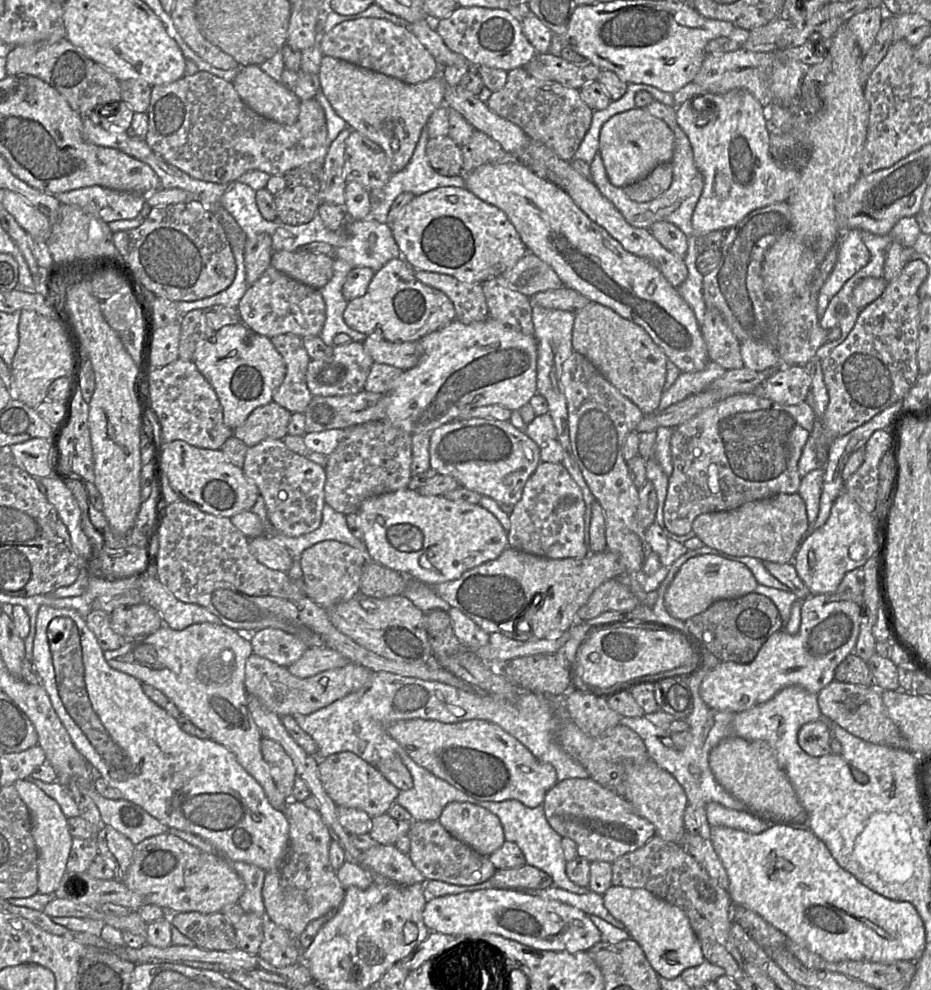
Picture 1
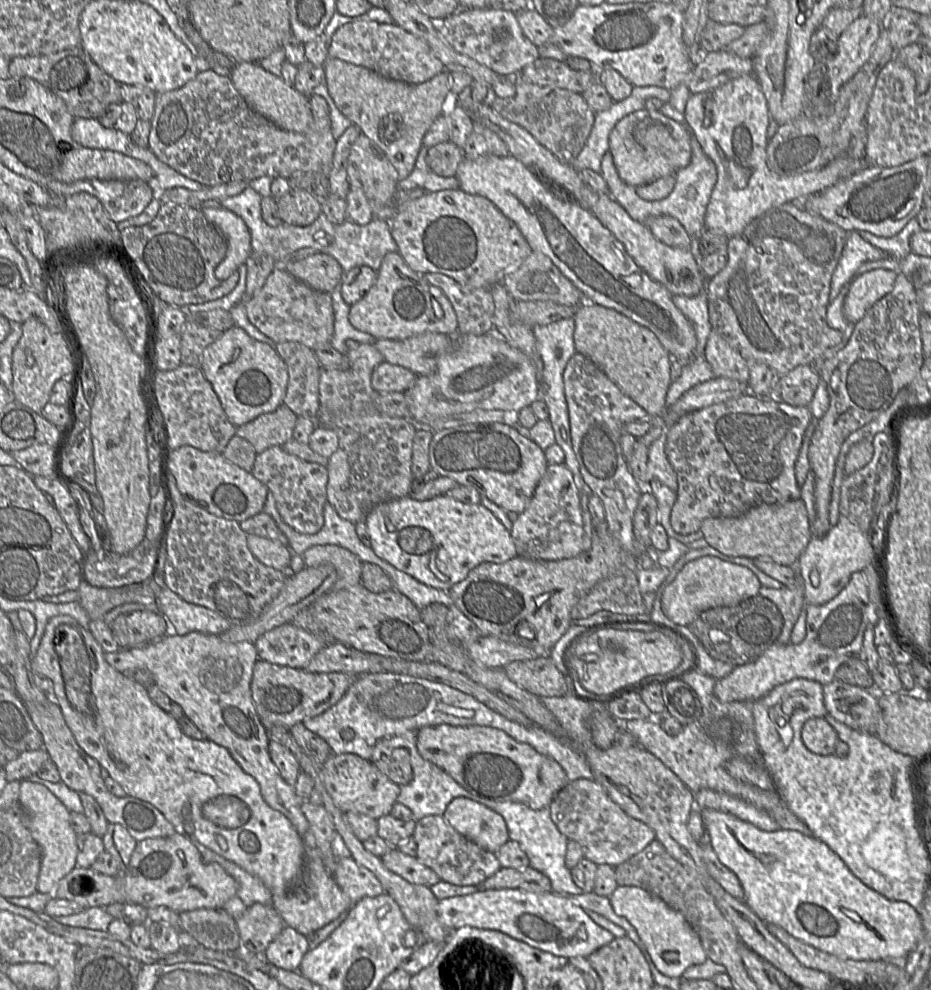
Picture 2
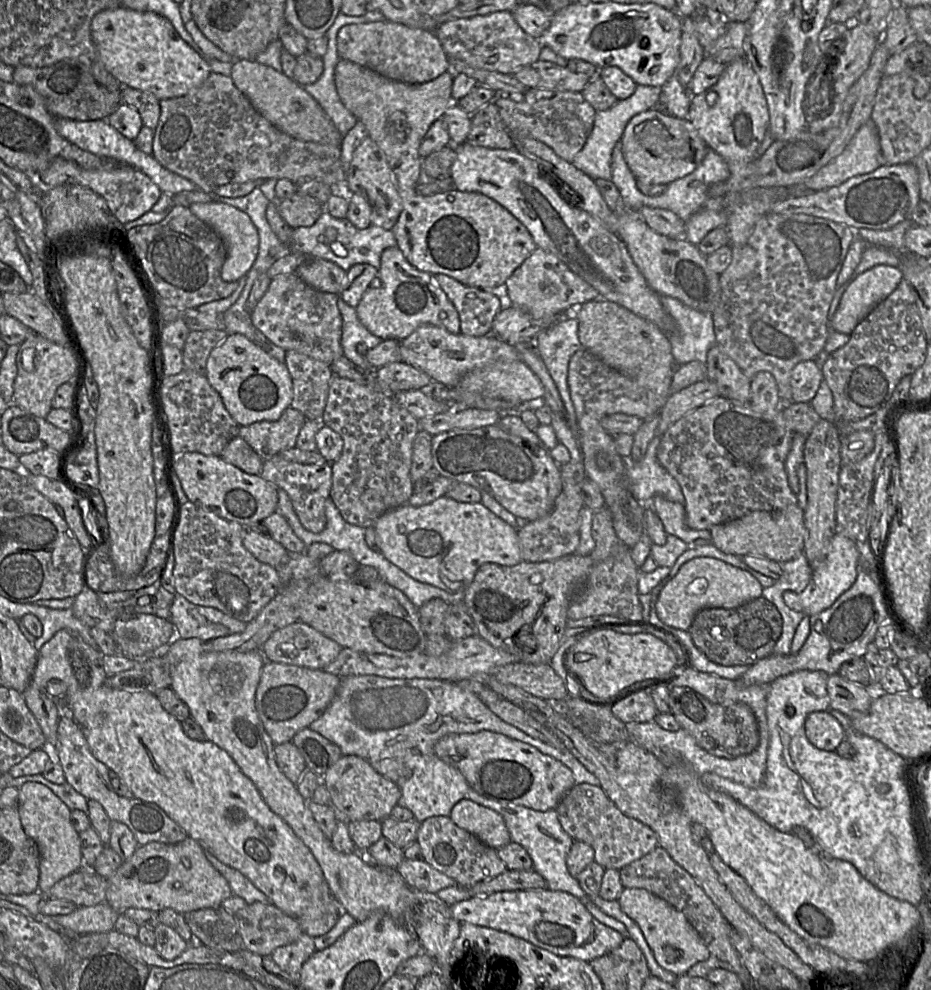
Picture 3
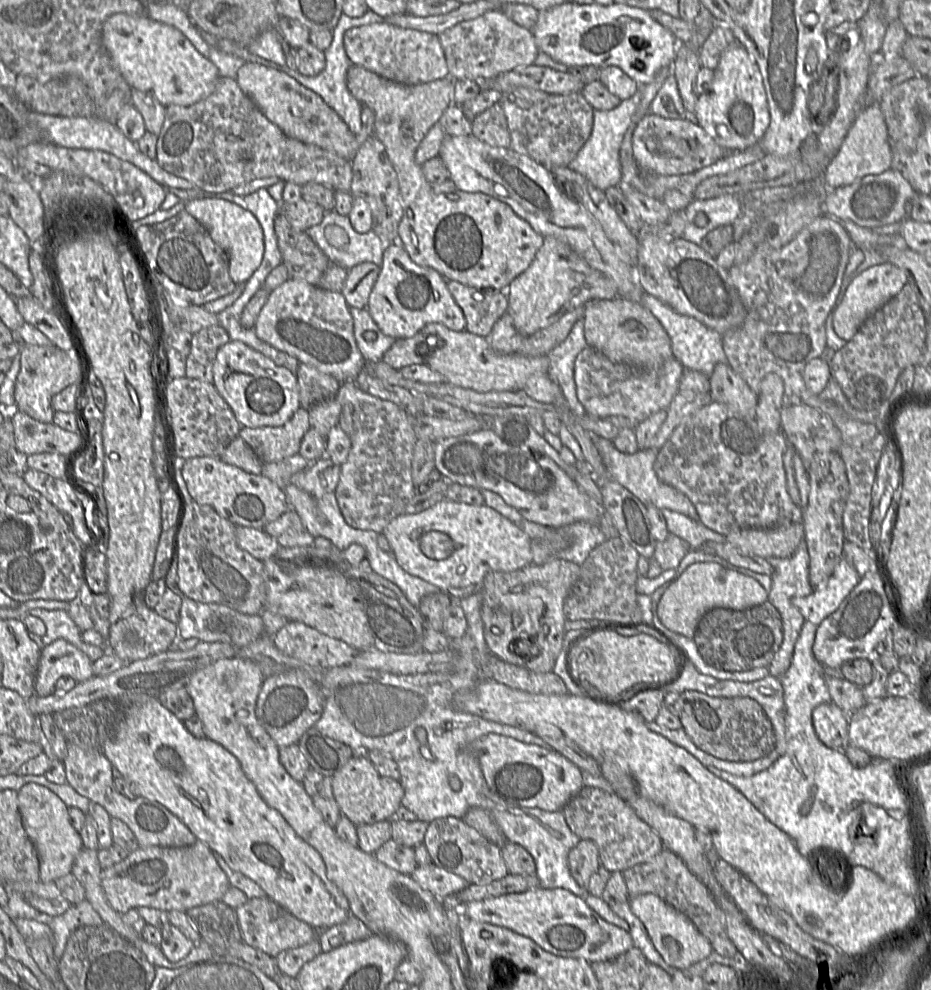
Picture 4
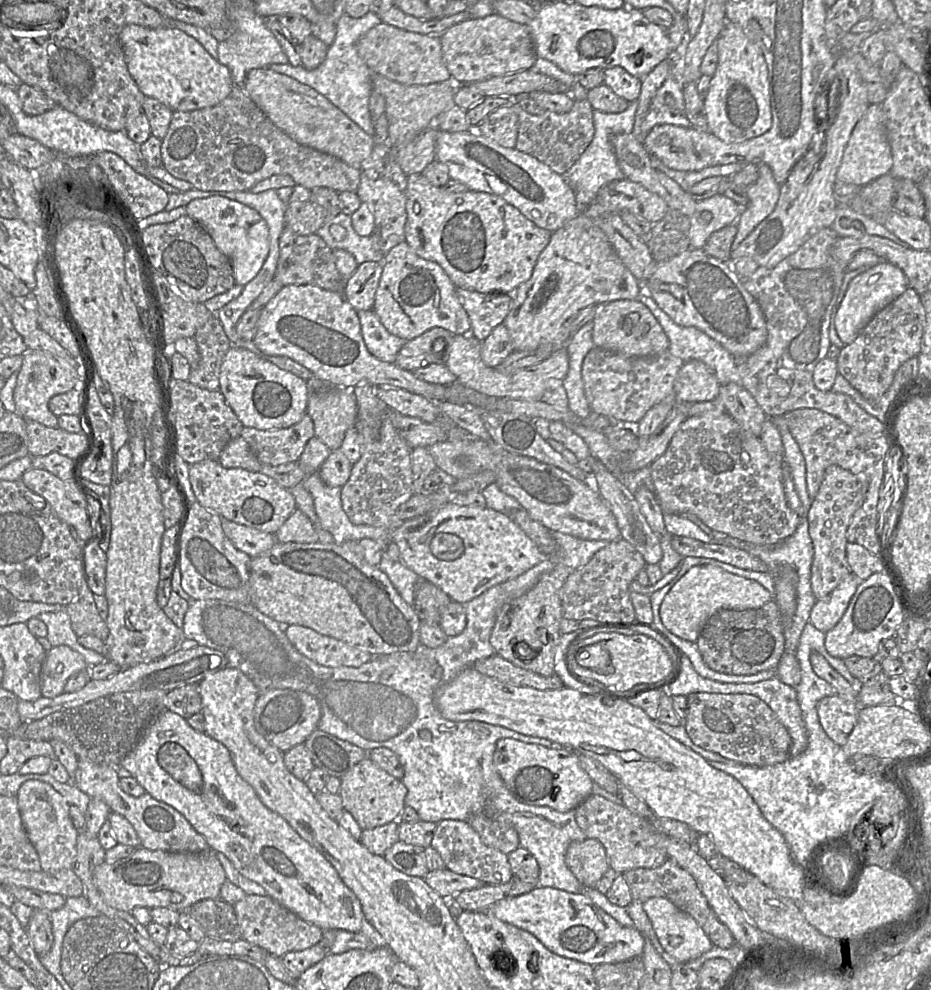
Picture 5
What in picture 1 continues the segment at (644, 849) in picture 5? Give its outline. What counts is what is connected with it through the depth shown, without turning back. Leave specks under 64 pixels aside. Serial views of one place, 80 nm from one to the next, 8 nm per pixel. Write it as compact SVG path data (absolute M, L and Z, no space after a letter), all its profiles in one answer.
M570 778L558 781L546 793L542 806L549 825L561 837L572 839L577 844L578 855L589 862L605 861L612 863L622 855L641 848L656 835L654 824L638 814L623 796L601 786L591 778Z

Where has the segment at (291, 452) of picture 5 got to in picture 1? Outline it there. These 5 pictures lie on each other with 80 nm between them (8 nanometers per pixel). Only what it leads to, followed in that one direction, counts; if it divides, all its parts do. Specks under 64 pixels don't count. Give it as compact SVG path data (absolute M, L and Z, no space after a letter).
M270 402L255 408L245 422L233 430L233 436L249 447L267 439L282 440L287 435L291 412Z

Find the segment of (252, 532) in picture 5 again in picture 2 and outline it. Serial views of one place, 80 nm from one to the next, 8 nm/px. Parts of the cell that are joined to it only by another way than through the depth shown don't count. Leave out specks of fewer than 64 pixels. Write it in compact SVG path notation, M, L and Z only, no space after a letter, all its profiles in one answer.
M246 535L246 539L248 549L261 563L278 571L288 572L294 554L287 546L257 535Z

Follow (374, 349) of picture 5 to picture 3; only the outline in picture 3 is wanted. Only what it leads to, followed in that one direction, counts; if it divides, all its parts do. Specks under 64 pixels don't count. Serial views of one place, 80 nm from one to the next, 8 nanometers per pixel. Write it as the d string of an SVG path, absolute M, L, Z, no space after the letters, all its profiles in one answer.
M340 295L338 296L337 306L342 317L341 347L343 355L363 370L376 370L356 350L356 346L358 343L364 343L367 349L372 349L383 340L370 333L362 325L358 319L356 309L348 305Z

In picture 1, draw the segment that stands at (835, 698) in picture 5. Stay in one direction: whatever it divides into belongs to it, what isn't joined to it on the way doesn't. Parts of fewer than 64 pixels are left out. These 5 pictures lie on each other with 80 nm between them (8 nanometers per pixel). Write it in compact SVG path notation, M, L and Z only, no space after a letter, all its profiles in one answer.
M825 719L804 724L798 732L798 744L808 755L821 757L830 754L832 734Z

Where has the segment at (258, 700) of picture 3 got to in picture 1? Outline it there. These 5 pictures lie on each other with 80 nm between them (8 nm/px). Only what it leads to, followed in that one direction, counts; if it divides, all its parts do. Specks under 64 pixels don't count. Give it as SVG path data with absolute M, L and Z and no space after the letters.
M252 653L245 663L245 688L248 694L256 696L265 707L279 716L308 715L358 691L370 681L374 673L376 672L362 665L349 662L342 668L326 670L311 677L298 678L292 675L287 667Z

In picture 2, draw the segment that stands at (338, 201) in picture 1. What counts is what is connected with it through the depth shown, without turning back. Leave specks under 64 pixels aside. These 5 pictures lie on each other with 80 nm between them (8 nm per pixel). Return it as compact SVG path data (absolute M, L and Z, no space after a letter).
M351 125L336 141L331 169L327 175L330 195L345 199L350 189L347 177L347 161L351 147L361 134L359 129Z

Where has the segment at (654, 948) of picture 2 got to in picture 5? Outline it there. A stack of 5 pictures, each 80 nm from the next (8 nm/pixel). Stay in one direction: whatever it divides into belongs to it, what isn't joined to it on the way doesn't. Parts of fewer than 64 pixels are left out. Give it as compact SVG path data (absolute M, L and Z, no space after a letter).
M651 897L642 906L660 944L678 962L686 963L712 948L697 921L668 899Z

